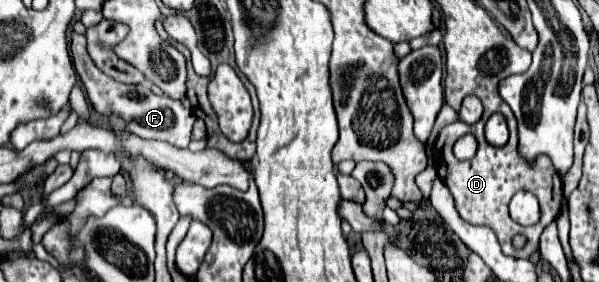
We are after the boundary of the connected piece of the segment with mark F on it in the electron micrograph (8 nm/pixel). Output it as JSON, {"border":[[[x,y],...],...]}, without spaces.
{"border":[[[71,33],[71,57],[73,57],[73,65],[77,75],[81,77],[81,83],[87,89],[87,97],[91,101],[91,105],[95,107],[95,111],[109,115],[109,113],[117,113],[119,117],[125,117],[127,127],[131,133],[143,137],[143,139],[157,139],[157,141],[165,141],[171,143],[175,147],[189,147],[193,124],[197,118],[192,118],[192,111],[183,107],[179,101],[169,99],[165,95],[155,95],[151,93],[147,83],[141,85],[125,85],[119,83],[111,77],[107,77],[103,71],[99,71],[95,67],[95,63],[91,61],[87,49],[85,49],[85,37],[79,33]]]}

